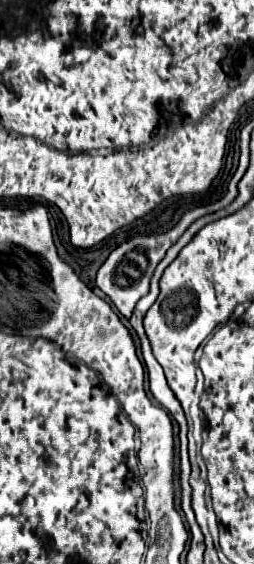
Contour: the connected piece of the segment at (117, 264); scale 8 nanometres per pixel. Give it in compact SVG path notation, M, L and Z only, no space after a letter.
M201 208L189 210L183 214L183 218L179 220L179 224L175 228L171 228L165 234L159 236L135 236L119 245L105 260L105 264L99 268L97 272L97 286L109 296L109 300L115 304L115 308L123 314L123 316L131 316L135 304L139 302L141 296L145 296L147 288L149 288L149 280L153 276L155 266L163 260L165 252L181 238L181 234L197 220L201 218Z

